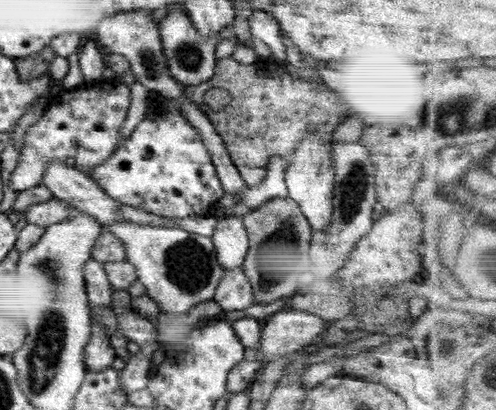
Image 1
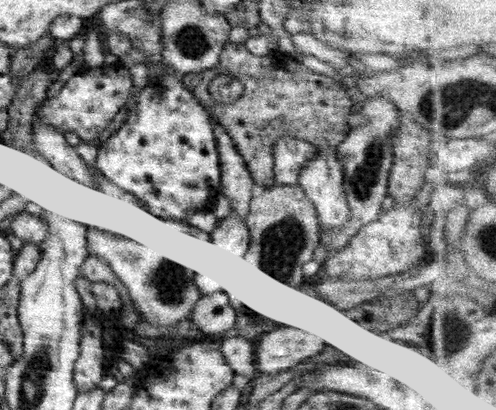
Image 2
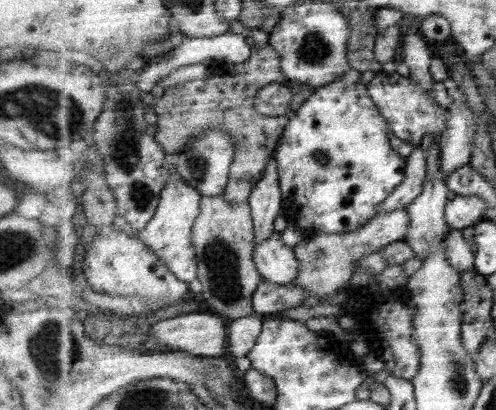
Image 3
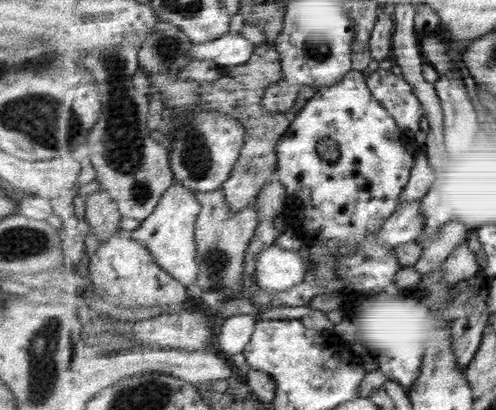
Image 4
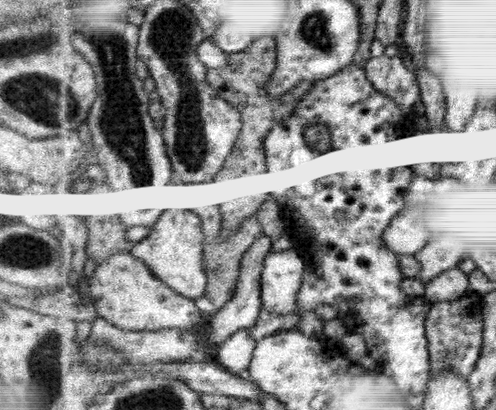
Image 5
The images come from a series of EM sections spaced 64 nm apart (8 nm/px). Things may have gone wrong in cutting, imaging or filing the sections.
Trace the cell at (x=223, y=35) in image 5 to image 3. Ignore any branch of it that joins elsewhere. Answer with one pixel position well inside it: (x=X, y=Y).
(x=231, y=49)

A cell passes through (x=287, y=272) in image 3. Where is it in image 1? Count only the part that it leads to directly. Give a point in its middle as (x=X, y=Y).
(x=228, y=243)

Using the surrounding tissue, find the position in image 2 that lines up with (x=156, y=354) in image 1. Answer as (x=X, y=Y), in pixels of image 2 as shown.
(x=143, y=375)

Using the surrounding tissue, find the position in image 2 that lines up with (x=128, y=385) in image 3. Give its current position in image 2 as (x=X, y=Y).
(x=361, y=397)

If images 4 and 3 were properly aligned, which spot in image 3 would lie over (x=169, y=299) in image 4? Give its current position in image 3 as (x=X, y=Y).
(x=173, y=302)

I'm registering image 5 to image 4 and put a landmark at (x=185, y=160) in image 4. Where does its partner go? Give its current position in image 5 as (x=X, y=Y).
(x=182, y=149)

